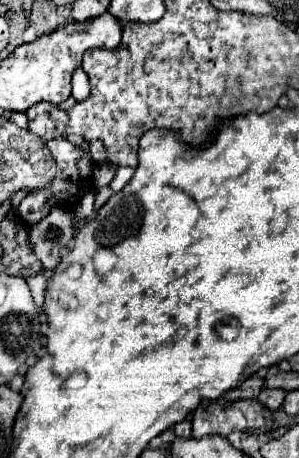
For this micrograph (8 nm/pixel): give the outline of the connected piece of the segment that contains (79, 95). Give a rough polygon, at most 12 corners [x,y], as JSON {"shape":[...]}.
{"shape":[[78,67],[72,75],[72,97],[84,101],[90,93],[88,77]]}

